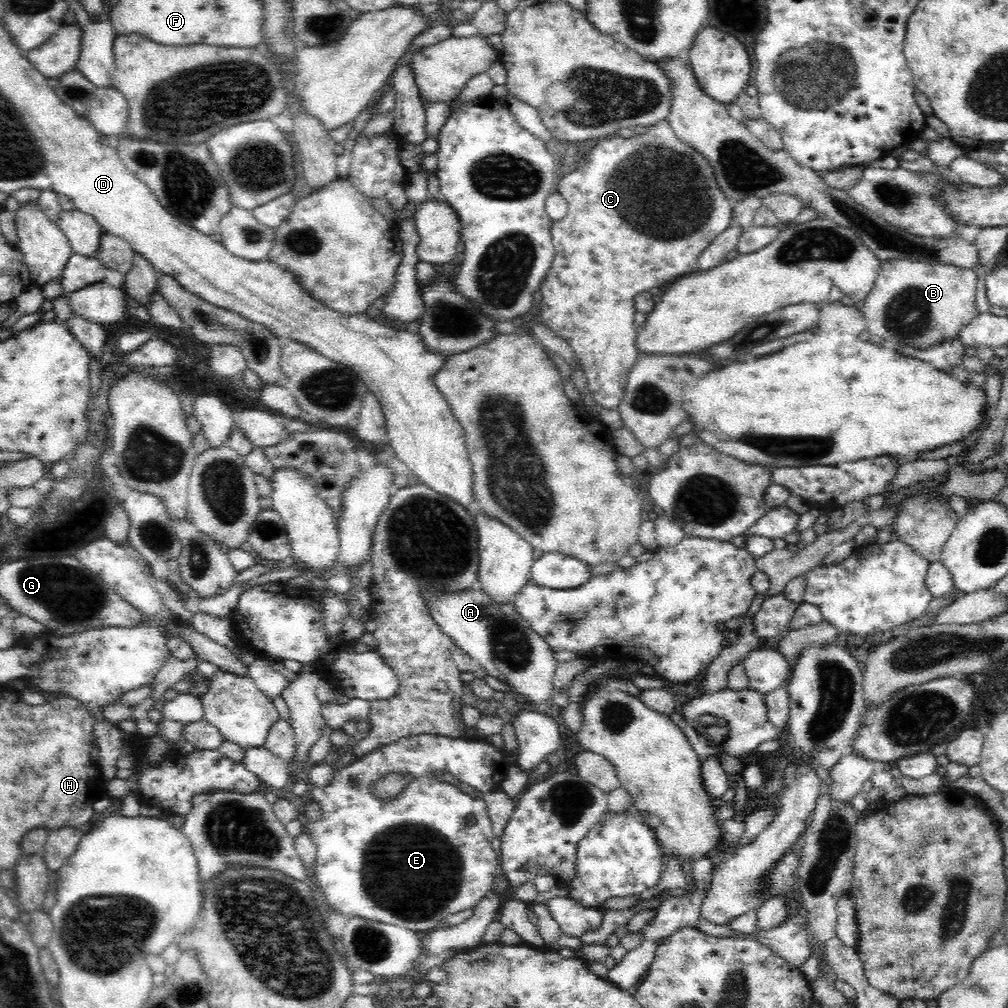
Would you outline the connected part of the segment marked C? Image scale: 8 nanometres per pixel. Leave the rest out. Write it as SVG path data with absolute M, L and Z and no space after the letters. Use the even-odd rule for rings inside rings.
M668 120L629 138L620 135L600 138L587 158L575 163L574 171L558 177L556 191L568 203L568 214L552 223L556 254L539 286L540 322L568 341L583 366L595 403L604 409L619 410L628 372L639 355L634 298L646 291L656 292L665 282L699 272L697 264L704 249L731 226L733 204L717 185L708 160L680 140Z

